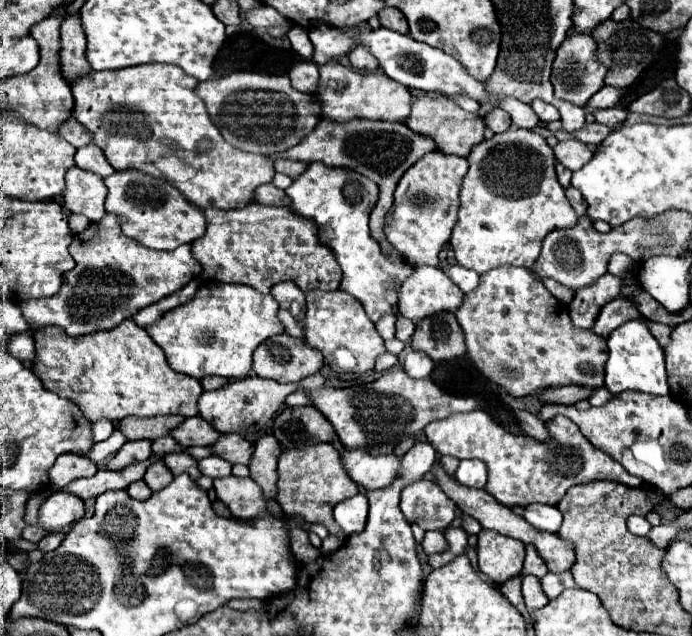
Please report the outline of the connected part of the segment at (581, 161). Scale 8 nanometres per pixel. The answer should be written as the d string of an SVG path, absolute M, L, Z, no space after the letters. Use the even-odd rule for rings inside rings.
M572 139L572 141L560 141L554 147L554 155L564 167L568 167L570 171L578 171L582 165L586 165L592 159L594 153L586 143L574 143Z

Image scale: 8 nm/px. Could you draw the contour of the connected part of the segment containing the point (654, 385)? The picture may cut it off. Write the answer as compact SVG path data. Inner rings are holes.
M634 319L614 329L608 337L608 351L610 359L606 363L606 387L610 393L618 395L624 391L642 391L652 395L670 395L664 351L650 333L648 321Z

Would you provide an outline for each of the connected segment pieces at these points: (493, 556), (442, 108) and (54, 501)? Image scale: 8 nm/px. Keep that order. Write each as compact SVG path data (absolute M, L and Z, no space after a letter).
M482 529L478 533L478 565L496 583L520 577L524 569L526 547L522 541L504 537L496 531Z
M428 95L414 97L412 113L406 119L406 125L420 135L432 137L438 149L448 155L468 157L470 149L484 139L484 121L478 115L460 109L452 99L446 99L446 97L428 97Z
M56 491L40 505L40 527L46 531L58 531L70 527L74 521L84 517L84 501L72 493Z

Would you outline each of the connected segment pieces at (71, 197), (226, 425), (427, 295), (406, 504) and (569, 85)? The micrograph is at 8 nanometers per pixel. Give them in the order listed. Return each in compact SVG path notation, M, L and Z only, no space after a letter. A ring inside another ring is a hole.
M76 165L66 171L66 191L62 191L64 209L68 213L86 215L90 221L98 221L106 215L104 199L106 199L104 179L92 171L78 169Z
M248 375L244 379L236 379L236 381L228 383L226 387L220 387L216 391L204 391L198 399L198 411L200 411L200 417L206 419L208 423L212 423L220 433L246 435L246 431L252 425L266 425L278 413L278 409L284 405L284 399L300 387L302 387L302 383L282 385L272 379Z
M418 267L400 289L400 315L422 321L438 311L456 311L462 305L464 293L454 287L440 267Z
M420 479L402 489L400 509L410 523L420 525L424 531L444 531L456 517L456 503L450 501L444 491L434 483Z
M570 33L564 43L560 45L556 59L554 59L554 69L552 69L552 85L554 85L554 95L570 101L578 107L586 105L586 101L602 89L604 85L604 75L606 67L598 63L596 59L596 41L590 33Z

